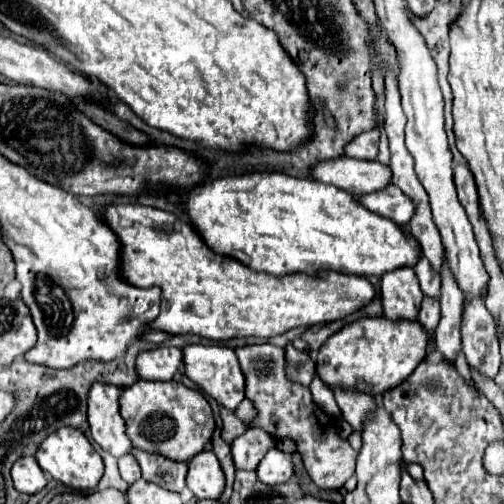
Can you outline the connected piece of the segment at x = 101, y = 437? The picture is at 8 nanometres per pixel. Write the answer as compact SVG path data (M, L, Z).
M93 384L87 412L93 440L115 458L133 450L133 444L127 438L127 426L119 416L119 392L121 390L111 384Z

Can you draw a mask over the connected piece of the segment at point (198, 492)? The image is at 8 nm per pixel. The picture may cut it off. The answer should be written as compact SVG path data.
M203 450L189 460L187 488L197 500L215 500L223 494L225 476L211 450Z

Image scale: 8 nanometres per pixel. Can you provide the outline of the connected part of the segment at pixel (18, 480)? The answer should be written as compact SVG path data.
M23 456L19 458L11 468L11 478L15 482L15 488L25 494L41 492L47 484L43 470L39 468L35 456Z

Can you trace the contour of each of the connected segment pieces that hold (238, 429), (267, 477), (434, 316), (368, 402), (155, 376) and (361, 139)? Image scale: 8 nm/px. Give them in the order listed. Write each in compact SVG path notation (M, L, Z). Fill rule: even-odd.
M221 410L221 418L223 418L223 438L227 442L233 442L239 434L245 432L245 424L241 420L237 420L237 416L233 414L233 410Z
M271 448L257 466L257 476L265 484L281 484L293 476L293 464L287 454Z
M423 300L421 310L419 310L419 324L421 328L427 332L429 336L429 346L427 346L427 356L431 356L437 348L435 348L435 328L439 324L439 302L433 300Z
M337 392L335 400L341 408L343 420L353 426L353 430L363 432L365 420L375 410L377 402L373 396L351 396L351 392Z
M155 348L139 356L139 378L145 380L173 380L183 364L179 348Z
M379 130L363 132L351 144L347 144L347 156L363 158L363 160L377 160L379 154Z

